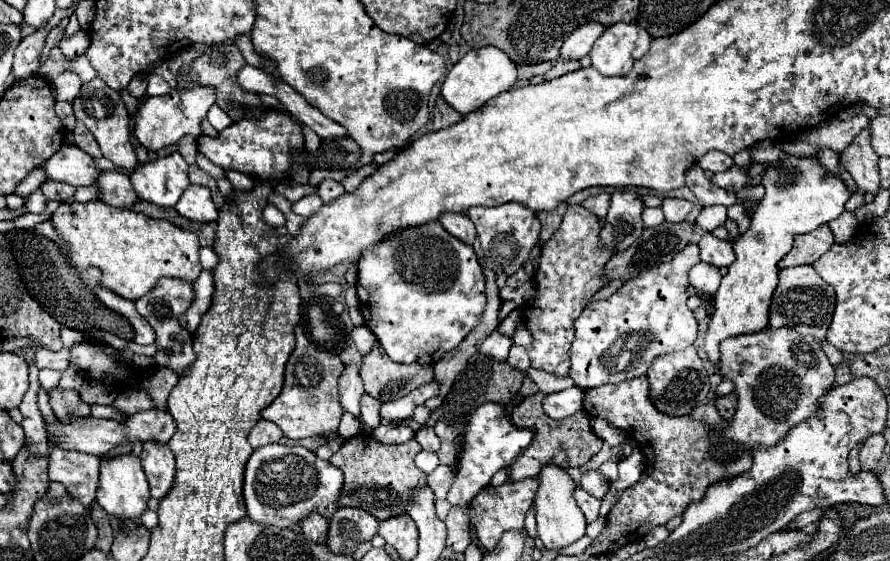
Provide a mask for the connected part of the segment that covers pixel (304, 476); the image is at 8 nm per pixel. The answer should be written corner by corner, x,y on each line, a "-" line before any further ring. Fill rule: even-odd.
267,445
253,451
245,465
243,499
247,515
263,525
275,525
279,529
295,527
305,515
319,511
323,517
331,517
331,511
339,509
337,499
343,487
343,471
329,461
317,459
299,445

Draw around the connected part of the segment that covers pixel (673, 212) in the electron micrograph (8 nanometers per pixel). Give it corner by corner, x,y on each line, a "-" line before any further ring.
665,197
663,205
661,205
663,213
665,213
665,221
669,223
679,223
683,221
689,211
693,209
693,203
687,199
673,199
673,197

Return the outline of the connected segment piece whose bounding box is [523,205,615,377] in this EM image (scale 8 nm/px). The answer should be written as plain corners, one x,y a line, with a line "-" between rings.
571,205
563,215
561,227
541,247
539,267
533,277
537,293
533,301
523,309
525,327
533,335
533,343
527,347
527,351
531,357
531,367
535,369
543,369
561,377
569,375
569,347
573,341
573,323
589,305
593,295
607,285
601,271
615,255
613,251
601,247
599,231
599,219
593,213
583,211
581,205

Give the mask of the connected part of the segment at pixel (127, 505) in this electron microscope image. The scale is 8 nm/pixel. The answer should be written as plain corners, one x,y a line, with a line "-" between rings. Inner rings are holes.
133,453
117,455
111,459
101,457
99,465
99,489
97,489
97,503
111,515
117,515
119,519
137,519
145,509
149,501
149,485
143,473
143,467
139,463
139,457

